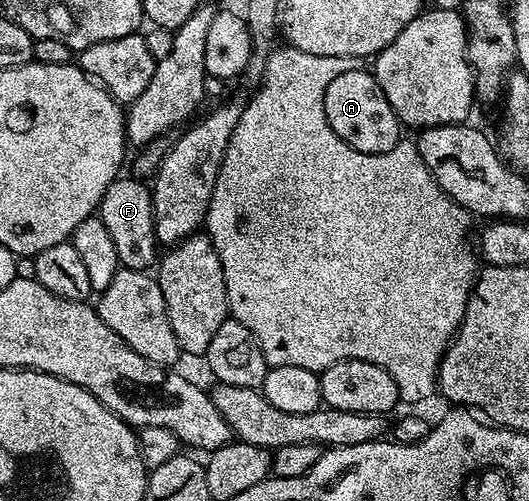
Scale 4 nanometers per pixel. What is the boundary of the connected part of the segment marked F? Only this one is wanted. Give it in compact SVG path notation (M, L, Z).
M119 177L114 180L112 185L108 185L108 189L102 198L100 218L104 221L104 226L108 229L108 234L111 235L112 241L116 244L119 264L133 271L149 272L155 266L156 260L160 255L160 244L154 232L154 197L151 188L147 184L145 187L142 184L145 182L141 178L129 178Z

